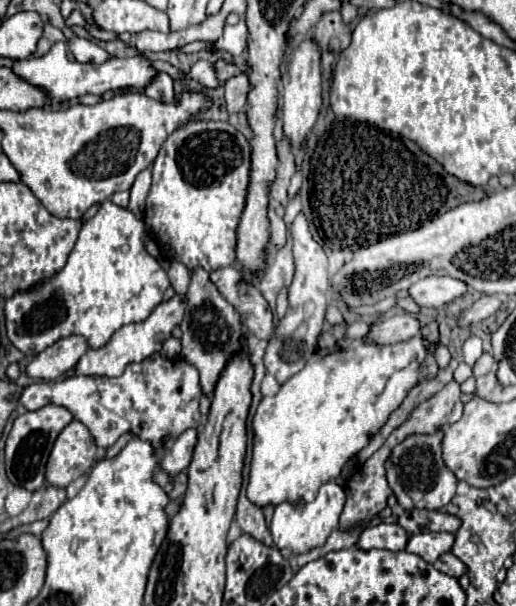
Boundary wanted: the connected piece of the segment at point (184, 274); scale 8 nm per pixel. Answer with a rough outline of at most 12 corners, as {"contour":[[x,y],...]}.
{"contour":[[172,261],[168,277],[176,293],[186,293],[190,269]]}

